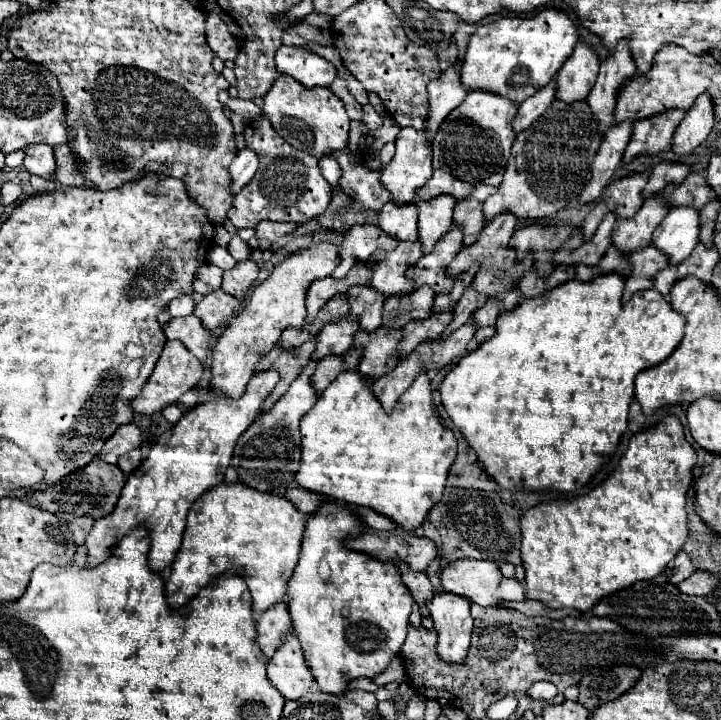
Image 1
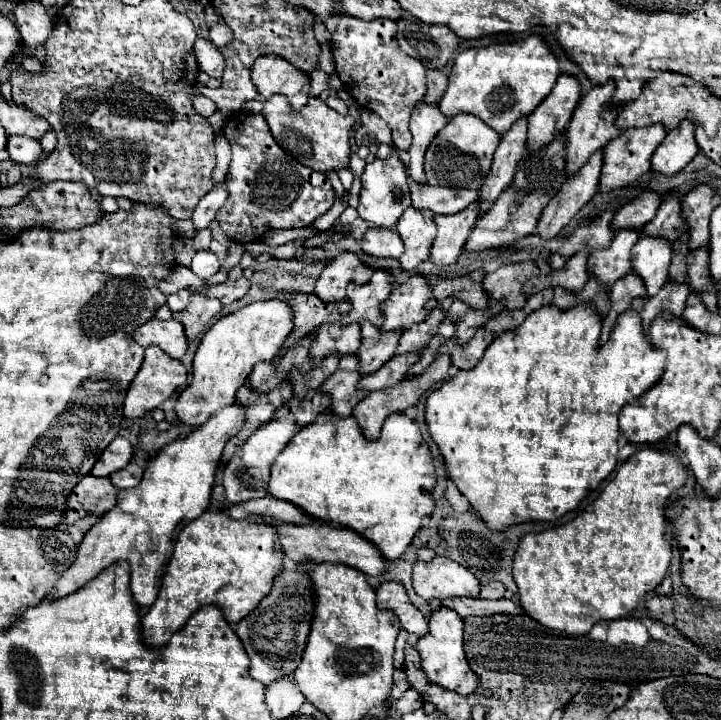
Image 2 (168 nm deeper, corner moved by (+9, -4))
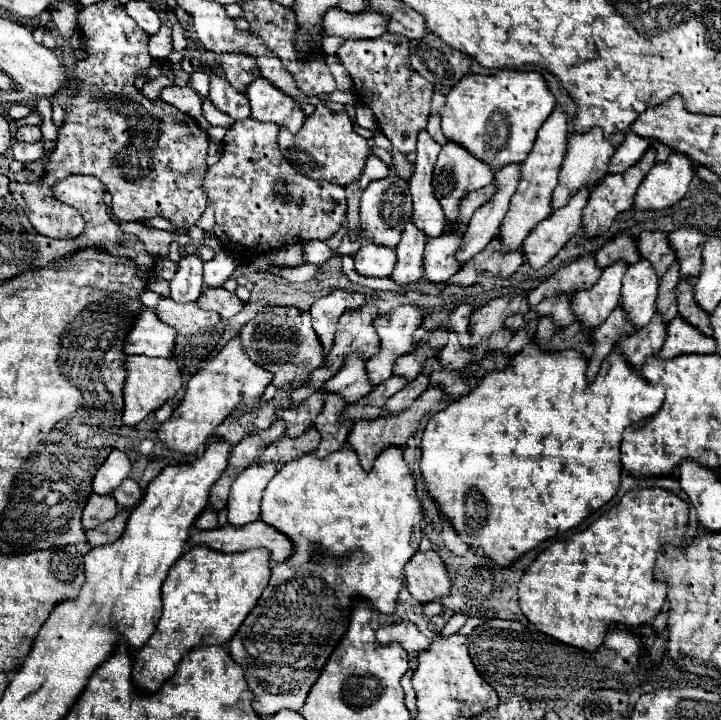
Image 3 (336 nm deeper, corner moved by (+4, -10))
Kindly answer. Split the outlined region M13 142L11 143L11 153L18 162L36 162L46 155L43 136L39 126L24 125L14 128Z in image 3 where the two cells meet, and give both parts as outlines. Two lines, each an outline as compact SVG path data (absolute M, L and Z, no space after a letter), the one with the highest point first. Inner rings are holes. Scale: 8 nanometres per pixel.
M24 125L19 128L14 128L13 139L15 141L24 141L24 142L38 142L43 140L41 130L39 126L36 125Z
M13 140L10 148L14 159L21 163L36 162L46 155L46 150L42 141L29 143Z

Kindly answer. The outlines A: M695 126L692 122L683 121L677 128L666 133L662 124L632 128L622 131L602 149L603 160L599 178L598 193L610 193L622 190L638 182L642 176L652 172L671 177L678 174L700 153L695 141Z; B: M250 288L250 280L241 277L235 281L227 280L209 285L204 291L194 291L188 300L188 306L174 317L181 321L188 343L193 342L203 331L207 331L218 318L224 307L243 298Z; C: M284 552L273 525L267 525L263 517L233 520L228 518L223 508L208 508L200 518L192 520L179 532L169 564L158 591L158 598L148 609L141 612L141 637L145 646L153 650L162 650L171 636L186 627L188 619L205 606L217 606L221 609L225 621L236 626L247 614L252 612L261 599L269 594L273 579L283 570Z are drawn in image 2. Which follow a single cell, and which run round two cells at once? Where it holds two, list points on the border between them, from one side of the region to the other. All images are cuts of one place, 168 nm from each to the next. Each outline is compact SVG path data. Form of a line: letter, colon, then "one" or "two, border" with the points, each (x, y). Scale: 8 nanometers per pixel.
A: two, border (666, 133), (650, 157), (649, 169), (651, 171)
B: two, border (203, 291), (208, 297), (216, 298), (220, 301), (223, 307)
C: one

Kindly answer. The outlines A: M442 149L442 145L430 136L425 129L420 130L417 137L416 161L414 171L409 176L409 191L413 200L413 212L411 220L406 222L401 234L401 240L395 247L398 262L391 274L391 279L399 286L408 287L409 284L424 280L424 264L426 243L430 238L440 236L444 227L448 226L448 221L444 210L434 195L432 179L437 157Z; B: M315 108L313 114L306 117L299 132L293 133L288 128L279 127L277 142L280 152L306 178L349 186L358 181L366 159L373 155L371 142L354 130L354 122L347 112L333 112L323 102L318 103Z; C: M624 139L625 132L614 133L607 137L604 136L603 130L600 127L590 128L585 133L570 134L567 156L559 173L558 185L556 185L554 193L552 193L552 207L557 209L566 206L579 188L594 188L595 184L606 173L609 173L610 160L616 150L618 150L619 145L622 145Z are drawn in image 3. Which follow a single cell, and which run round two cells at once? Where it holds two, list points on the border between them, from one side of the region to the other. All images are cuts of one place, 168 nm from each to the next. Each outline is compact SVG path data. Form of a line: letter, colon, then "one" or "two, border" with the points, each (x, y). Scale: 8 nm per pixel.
A: two, border (411, 218), (411, 221), (429, 238)
B: one
C: one

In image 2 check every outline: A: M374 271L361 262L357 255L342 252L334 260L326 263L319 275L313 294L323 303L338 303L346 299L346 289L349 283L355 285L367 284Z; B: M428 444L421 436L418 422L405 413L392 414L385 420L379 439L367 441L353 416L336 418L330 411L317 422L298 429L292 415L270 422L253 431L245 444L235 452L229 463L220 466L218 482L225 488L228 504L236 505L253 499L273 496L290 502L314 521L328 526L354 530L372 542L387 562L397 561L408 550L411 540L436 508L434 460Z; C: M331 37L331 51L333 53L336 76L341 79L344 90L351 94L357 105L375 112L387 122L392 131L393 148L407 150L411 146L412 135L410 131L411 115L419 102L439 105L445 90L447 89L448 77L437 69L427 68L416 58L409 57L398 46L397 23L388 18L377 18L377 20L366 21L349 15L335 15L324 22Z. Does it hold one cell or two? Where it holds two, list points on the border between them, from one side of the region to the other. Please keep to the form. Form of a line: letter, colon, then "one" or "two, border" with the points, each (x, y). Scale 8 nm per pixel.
A: one
B: two, border (298, 429), (272, 462), (266, 485), (266, 493), (268, 495)
C: two, border (427, 68), (425, 70), (426, 89), (423, 97), (424, 100)

